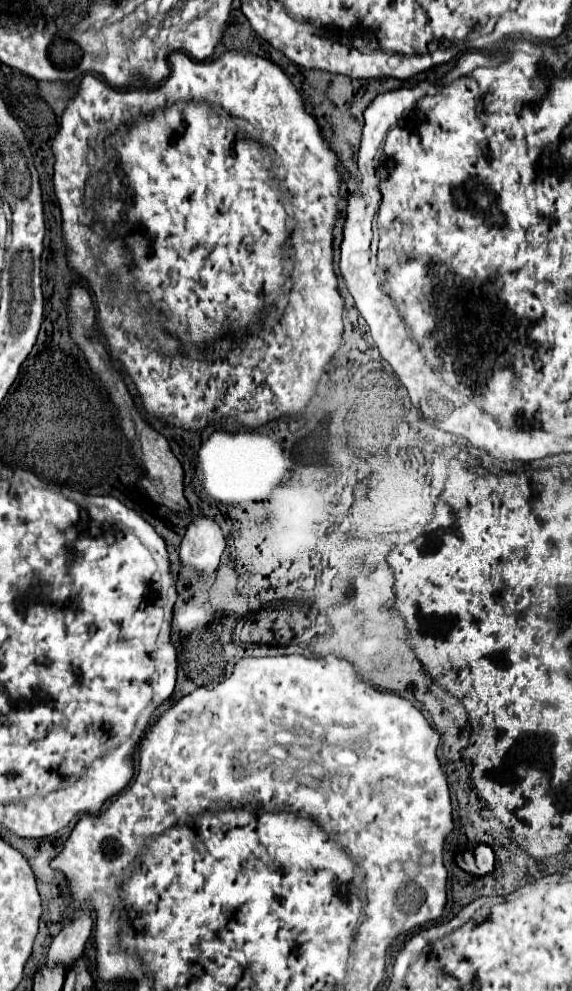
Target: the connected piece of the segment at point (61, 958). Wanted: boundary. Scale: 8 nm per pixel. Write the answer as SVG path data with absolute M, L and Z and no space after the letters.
M82 909L82 913L74 917L68 925L64 925L64 929L52 939L46 963L48 965L62 963L64 967L70 967L70 963L74 963L84 953L84 945L90 937L90 931L92 931L90 911Z

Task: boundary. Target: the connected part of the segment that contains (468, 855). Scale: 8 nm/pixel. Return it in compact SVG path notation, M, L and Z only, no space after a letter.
M478 845L458 853L456 863L472 875L488 875L494 869L494 851L488 845Z

